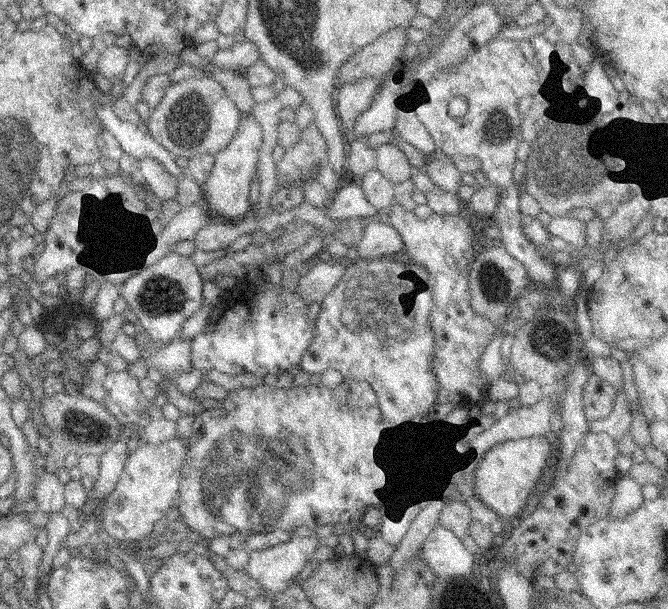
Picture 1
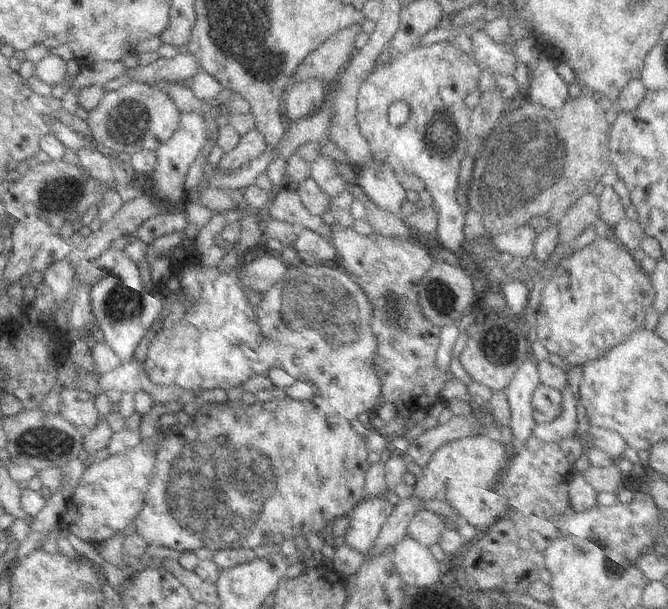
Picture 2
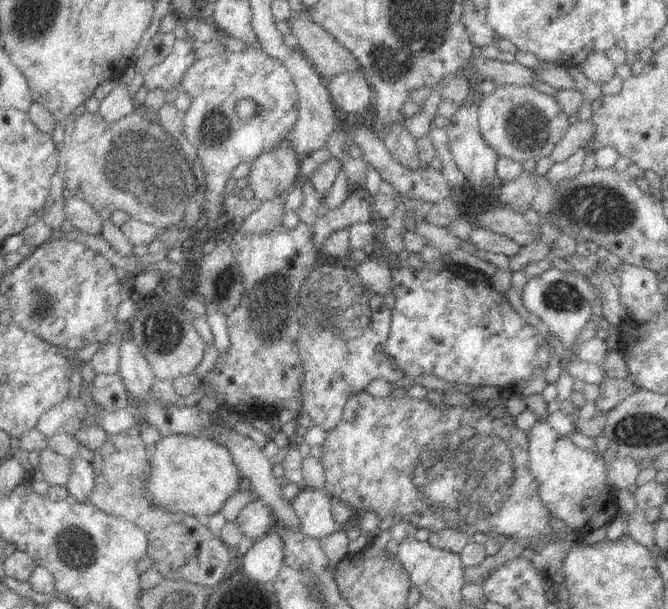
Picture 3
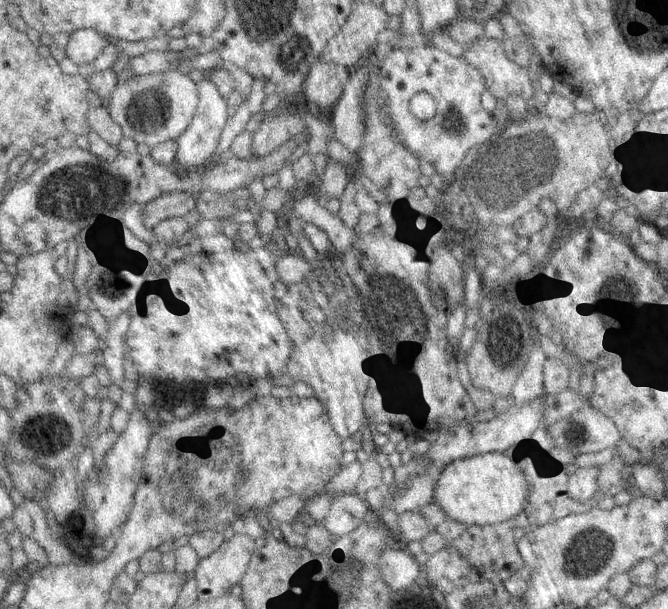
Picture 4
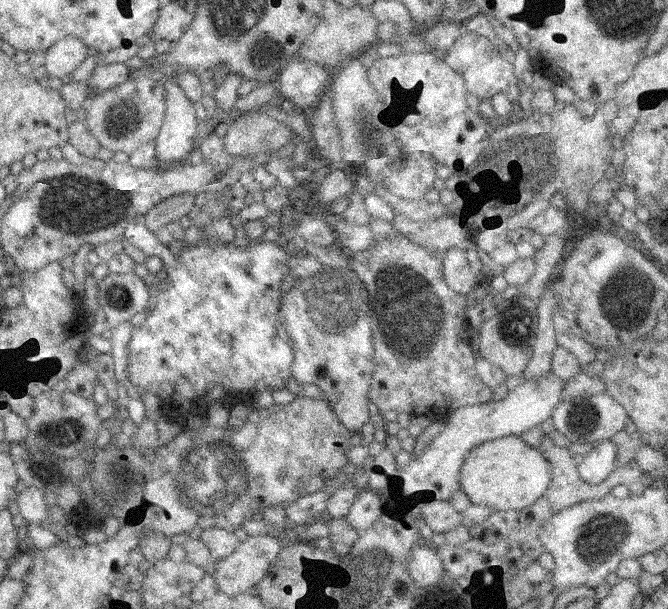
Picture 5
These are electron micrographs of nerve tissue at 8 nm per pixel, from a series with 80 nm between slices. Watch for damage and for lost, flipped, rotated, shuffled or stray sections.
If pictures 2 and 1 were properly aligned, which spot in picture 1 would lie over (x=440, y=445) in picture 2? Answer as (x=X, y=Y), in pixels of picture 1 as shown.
(x=491, y=446)

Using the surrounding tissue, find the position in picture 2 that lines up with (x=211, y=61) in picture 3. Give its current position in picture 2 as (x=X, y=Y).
(x=442, y=53)

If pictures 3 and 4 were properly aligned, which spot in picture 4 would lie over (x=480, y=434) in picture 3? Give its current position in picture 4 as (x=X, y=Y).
(x=196, y=429)

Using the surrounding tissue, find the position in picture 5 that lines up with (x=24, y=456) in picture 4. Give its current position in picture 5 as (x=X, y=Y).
(x=33, y=453)

